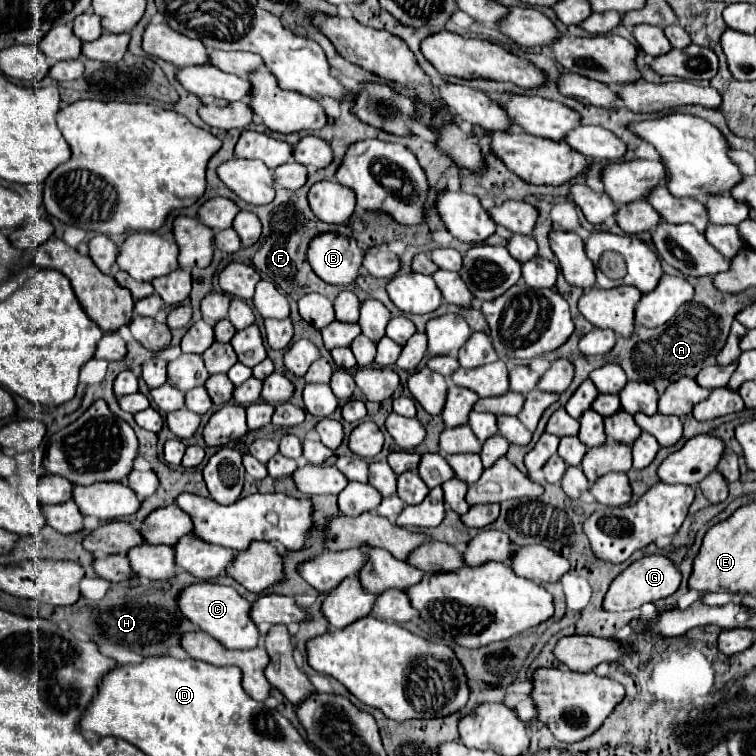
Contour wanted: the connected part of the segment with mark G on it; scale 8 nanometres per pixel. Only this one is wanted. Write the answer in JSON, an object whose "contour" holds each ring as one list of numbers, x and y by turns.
{"contour":[[652,554,652,556,644,556,636,562,632,562,612,584,610,590,604,598,604,610,610,612,622,612,622,610,634,610,640,608,644,602,656,602,660,598,668,598,670,594,674,594,680,586,682,574,676,568,676,564,662,554]]}

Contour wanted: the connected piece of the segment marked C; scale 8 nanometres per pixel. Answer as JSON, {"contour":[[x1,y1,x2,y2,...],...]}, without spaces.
{"contour":[[214,582,192,584,180,594,180,610,184,612,184,616,188,616,188,620,192,620,192,624,196,624,196,628,208,632,210,636,220,640,226,648,248,650,256,648,258,644,260,630,250,618,252,604,230,586,220,586]]}

